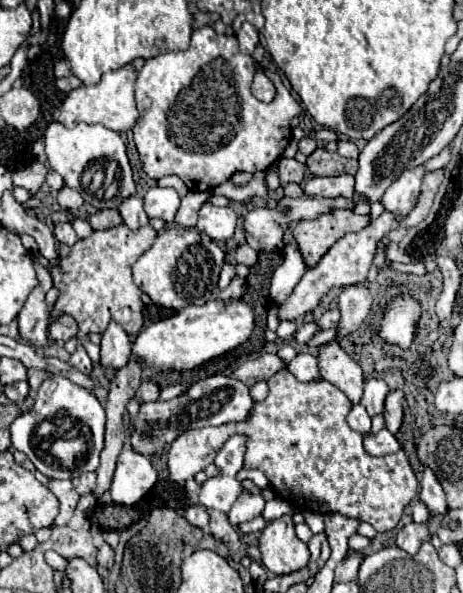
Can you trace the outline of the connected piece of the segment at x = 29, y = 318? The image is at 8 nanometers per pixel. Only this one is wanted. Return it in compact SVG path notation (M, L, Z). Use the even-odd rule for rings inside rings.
M35 261L35 271L39 285L27 297L17 319L19 319L21 337L33 345L45 347L49 343L49 333L47 333L49 309L45 305L45 293L53 287L53 279L51 279L51 271L37 261Z

